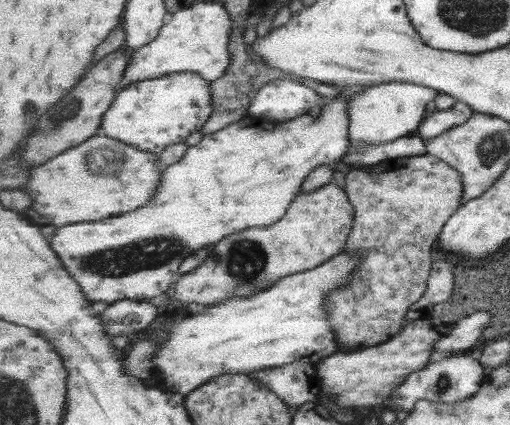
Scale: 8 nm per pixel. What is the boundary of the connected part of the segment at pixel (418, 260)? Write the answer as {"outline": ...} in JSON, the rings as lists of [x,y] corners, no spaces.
{"outline":[[[429,154],[384,160],[380,164],[368,166],[356,165],[348,169],[344,178],[344,192],[347,201],[353,206],[353,221],[342,253],[348,253],[356,260],[360,258],[360,262],[350,286],[344,290],[339,287],[330,291],[324,297],[323,307],[326,308],[328,324],[334,336],[332,340],[336,346],[357,351],[387,342],[392,336],[400,334],[400,326],[409,306],[417,302],[426,290],[426,280],[435,257],[434,244],[440,229],[445,220],[461,205],[462,181],[453,168]]]}

